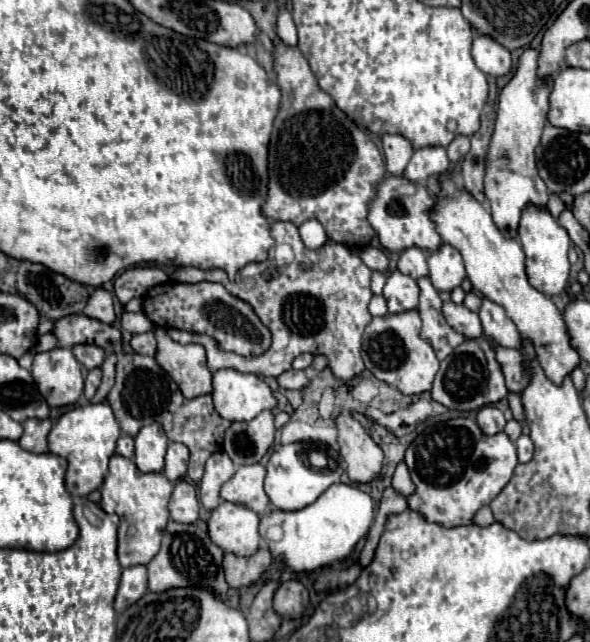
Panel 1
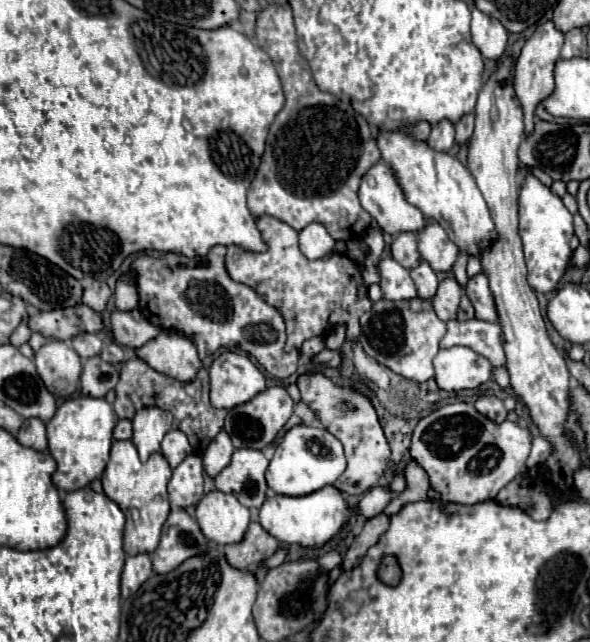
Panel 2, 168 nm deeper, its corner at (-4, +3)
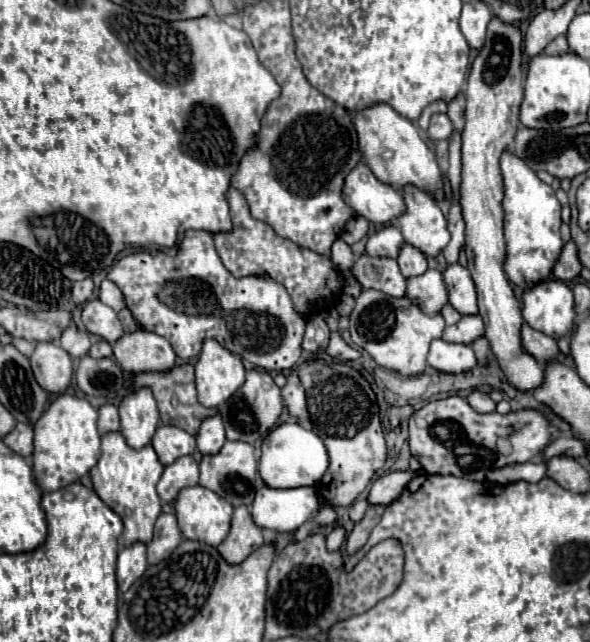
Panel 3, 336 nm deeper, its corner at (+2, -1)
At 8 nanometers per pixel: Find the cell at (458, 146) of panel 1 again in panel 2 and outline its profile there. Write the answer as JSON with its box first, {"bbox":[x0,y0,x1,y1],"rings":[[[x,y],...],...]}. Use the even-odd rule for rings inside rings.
{"bbox":[455,114,473,146],"rings":[[[467,114],[467,116],[463,116],[457,124],[455,124],[455,142],[461,146],[461,144],[465,144],[469,138],[471,138],[471,134],[473,134],[473,114]]]}

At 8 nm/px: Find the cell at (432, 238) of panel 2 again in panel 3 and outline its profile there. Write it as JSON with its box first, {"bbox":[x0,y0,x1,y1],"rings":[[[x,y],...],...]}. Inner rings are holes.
{"bbox":[397,186,449,258],"rings":[[[417,186],[403,188],[405,212],[397,216],[397,226],[407,244],[419,248],[427,258],[437,256],[449,242],[447,220],[435,200]]]}

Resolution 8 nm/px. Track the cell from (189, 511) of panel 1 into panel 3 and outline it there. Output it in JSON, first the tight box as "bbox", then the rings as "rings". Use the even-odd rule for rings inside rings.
{"bbox":[157,456,199,502],"rings":[[[181,456],[173,464],[165,466],[161,480],[157,482],[157,494],[163,502],[173,502],[177,492],[187,486],[199,484],[199,464],[193,456]]]}

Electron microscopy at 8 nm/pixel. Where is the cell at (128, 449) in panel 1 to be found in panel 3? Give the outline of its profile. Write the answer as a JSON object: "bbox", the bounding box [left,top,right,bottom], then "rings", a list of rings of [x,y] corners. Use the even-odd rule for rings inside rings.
{"bbox":[97,402,119,434],"rings":[[[107,402],[97,408],[97,426],[99,426],[99,434],[119,430],[119,414],[113,404]]]}

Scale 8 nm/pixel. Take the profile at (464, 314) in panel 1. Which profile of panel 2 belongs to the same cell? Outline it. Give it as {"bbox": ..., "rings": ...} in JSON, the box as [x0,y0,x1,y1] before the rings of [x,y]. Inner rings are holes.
{"bbox":[433,278,463,322],"rings":[[[445,278],[443,282],[439,282],[439,290],[433,298],[433,308],[437,312],[437,316],[447,322],[447,320],[455,320],[455,314],[459,310],[459,298],[461,298],[463,290],[459,288],[455,278]]]}

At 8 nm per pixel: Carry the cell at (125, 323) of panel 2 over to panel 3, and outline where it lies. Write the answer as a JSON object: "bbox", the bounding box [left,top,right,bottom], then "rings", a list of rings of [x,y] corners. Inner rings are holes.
{"bbox":[81,298,125,342],"rings":[[[97,298],[85,302],[85,306],[81,310],[81,320],[91,334],[97,334],[97,336],[105,338],[107,342],[115,342],[117,338],[121,338],[125,334],[117,314]]]}

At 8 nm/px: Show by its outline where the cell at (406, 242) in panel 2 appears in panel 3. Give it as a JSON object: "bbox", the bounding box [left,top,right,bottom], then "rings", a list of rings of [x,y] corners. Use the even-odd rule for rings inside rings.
{"bbox":[365,226,403,258],"rings":[[[385,226],[379,232],[371,234],[365,250],[369,256],[387,256],[387,258],[397,258],[399,246],[403,244],[403,236],[397,226]]]}

